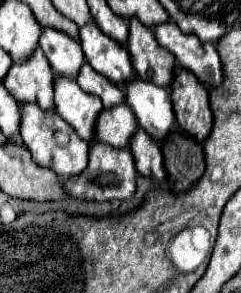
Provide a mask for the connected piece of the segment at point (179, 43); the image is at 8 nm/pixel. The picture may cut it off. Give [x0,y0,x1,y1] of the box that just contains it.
[152,21,222,89]

